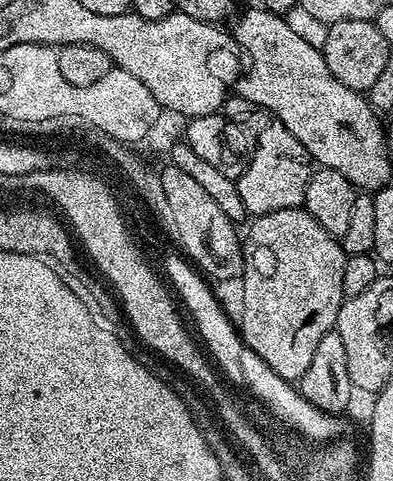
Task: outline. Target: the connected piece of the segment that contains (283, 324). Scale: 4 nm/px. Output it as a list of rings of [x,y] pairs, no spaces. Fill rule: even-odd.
[[[302,207],[277,209],[273,213],[257,215],[250,220],[250,223],[251,228],[248,229],[247,235],[245,231],[245,242],[243,243],[243,273],[241,276],[241,284],[243,283],[242,340],[246,343],[246,347],[253,349],[253,353],[257,353],[257,357],[261,357],[261,361],[265,361],[265,365],[269,365],[269,369],[273,369],[273,373],[277,373],[285,380],[297,381],[303,376],[305,369],[309,369],[309,365],[313,365],[313,357],[317,353],[317,345],[321,345],[321,337],[325,337],[325,333],[329,333],[337,321],[337,313],[341,309],[345,298],[341,289],[341,273],[345,273],[347,256],[343,254],[342,242],[325,229],[321,229],[318,221]]]

